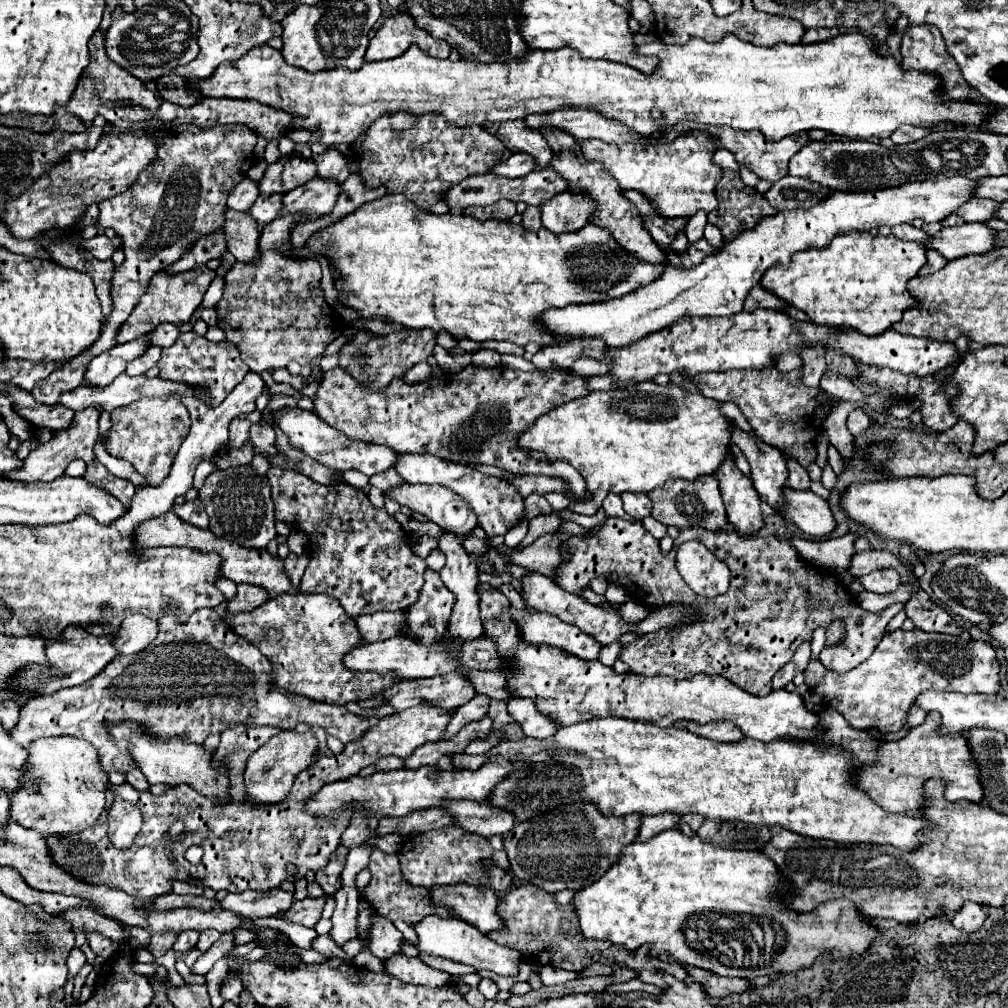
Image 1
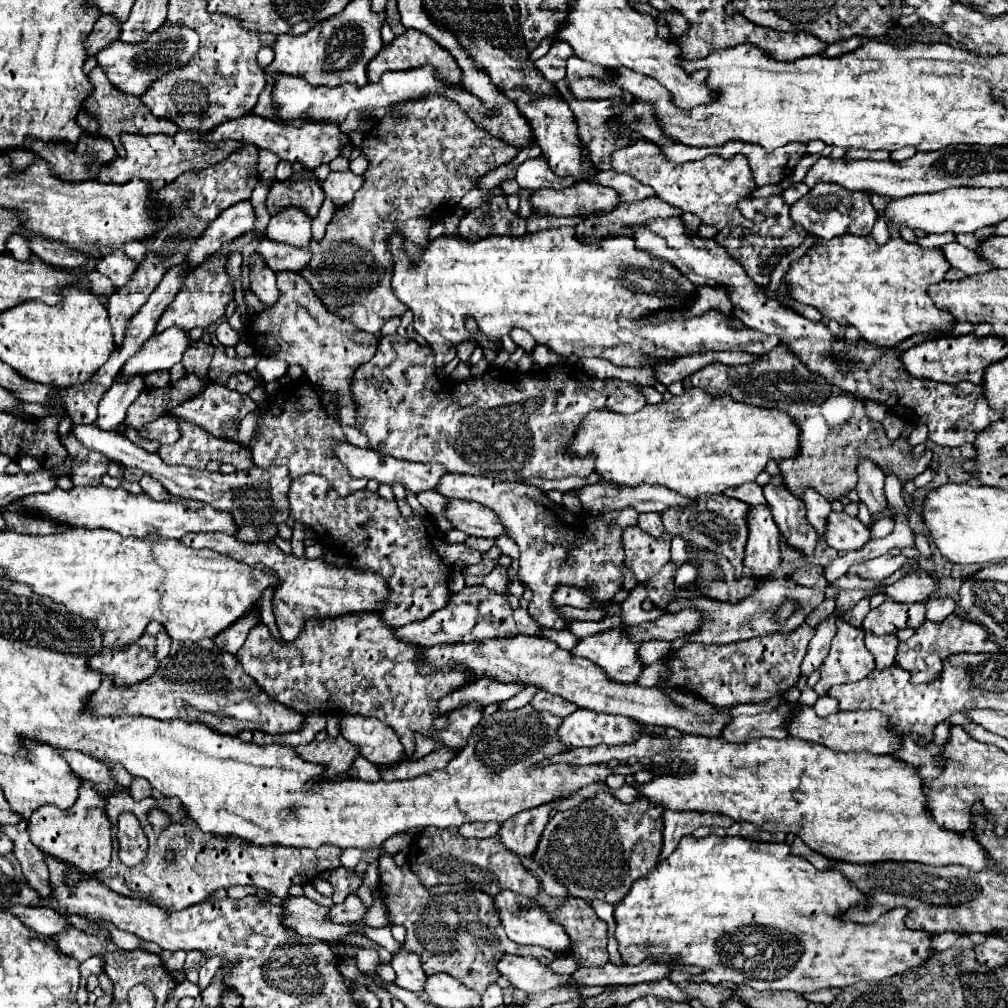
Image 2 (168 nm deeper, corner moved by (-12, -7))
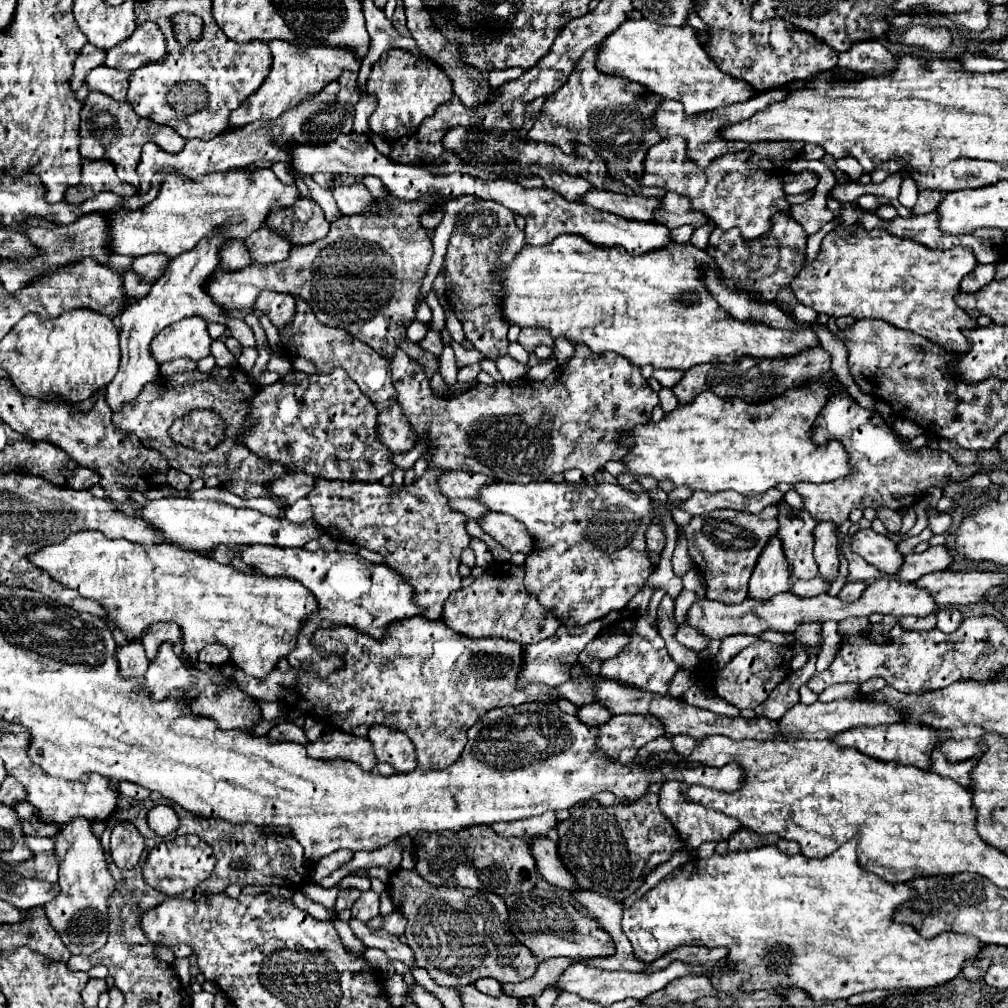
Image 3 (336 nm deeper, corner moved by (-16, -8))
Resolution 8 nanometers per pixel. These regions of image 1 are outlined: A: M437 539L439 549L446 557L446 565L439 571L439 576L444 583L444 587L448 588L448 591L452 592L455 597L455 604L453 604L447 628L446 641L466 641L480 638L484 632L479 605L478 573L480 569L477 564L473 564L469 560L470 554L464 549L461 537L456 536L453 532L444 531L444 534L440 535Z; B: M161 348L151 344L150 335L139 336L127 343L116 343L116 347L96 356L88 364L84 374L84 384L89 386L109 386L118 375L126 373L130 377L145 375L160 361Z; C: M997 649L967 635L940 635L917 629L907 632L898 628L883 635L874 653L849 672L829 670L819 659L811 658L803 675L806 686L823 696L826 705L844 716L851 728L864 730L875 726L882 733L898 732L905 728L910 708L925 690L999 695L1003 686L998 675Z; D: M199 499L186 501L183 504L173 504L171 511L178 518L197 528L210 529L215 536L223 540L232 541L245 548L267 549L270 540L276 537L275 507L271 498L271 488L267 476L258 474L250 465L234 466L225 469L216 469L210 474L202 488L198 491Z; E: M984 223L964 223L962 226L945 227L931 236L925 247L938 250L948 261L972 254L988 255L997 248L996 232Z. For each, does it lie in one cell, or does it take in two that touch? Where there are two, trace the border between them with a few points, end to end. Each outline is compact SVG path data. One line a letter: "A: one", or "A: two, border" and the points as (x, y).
A: one
B: two, border (153, 346), (130, 362), (125, 367), (125, 372)
C: one
D: two, border (198, 499), (203, 503), (208, 517), (209, 528)
E: one

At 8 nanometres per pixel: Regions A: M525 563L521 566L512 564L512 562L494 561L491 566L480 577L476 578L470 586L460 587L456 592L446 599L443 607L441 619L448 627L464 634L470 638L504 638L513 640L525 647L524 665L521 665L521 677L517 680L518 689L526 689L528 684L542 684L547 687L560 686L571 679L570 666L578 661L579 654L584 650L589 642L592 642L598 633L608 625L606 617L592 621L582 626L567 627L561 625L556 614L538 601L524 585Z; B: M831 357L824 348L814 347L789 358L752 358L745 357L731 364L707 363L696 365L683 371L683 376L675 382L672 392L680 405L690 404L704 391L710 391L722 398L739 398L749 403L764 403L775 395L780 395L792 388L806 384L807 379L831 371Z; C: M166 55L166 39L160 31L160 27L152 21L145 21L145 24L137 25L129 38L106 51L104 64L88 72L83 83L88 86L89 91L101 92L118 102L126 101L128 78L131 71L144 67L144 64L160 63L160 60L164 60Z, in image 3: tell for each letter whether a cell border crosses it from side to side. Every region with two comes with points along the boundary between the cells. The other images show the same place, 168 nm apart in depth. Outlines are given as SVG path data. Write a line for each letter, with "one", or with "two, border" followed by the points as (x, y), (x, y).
A: two, border (561, 625), (551, 635), (532, 643), (527, 643), (524, 646)
B: one
C: two, border (102, 65), (116, 67), (130, 71)

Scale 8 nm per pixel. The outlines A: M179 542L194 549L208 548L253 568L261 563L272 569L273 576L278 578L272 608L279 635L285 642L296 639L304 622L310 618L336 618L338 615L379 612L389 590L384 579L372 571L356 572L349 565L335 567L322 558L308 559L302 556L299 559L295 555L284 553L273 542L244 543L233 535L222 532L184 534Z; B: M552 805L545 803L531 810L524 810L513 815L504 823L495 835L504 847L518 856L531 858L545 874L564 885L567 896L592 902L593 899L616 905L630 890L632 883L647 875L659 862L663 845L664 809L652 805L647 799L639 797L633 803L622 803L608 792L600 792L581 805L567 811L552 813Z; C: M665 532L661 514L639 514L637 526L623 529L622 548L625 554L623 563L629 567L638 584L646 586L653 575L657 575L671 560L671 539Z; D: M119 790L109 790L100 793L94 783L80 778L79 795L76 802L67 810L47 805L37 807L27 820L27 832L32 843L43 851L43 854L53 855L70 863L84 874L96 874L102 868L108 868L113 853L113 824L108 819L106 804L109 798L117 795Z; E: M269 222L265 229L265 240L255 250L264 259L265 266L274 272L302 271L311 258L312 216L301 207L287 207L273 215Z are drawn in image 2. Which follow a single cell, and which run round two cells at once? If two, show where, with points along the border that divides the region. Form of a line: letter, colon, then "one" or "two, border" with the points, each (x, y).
A: one
B: two, border (552, 813), (531, 853), (531, 857)
C: two, border (637, 525), (641, 530), (649, 534), (658, 535), (664, 532)
D: one
E: two, border (265, 238), (283, 242), (287, 245), (309, 246)

